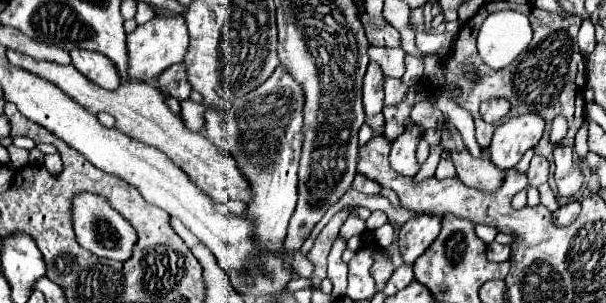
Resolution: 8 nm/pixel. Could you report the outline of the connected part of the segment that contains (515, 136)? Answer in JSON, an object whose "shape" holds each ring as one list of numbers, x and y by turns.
{"shape":[[521,114,501,122,489,144,491,162,501,168,513,168,521,156,533,148,545,132,545,120,539,114]]}

